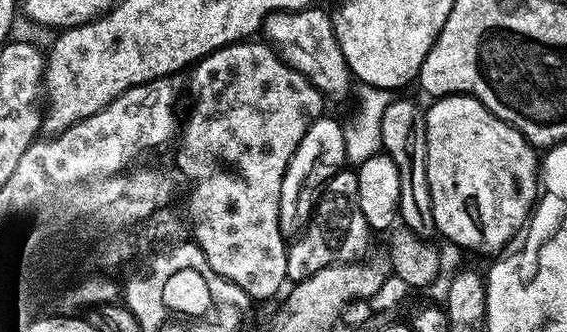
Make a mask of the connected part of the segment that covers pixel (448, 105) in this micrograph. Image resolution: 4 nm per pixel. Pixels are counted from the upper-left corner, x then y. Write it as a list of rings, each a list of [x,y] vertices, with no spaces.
[[[452,94],[440,96],[434,101],[435,104],[425,112],[427,122],[427,181],[429,182],[429,194],[433,202],[433,222],[436,233],[444,236],[451,244],[456,244],[459,248],[468,248],[471,252],[499,252],[502,253],[507,243],[515,235],[524,231],[529,217],[537,203],[537,197],[541,192],[541,160],[536,149],[525,139],[516,128],[509,126],[497,114],[493,114],[475,96],[465,96],[462,94]]]

